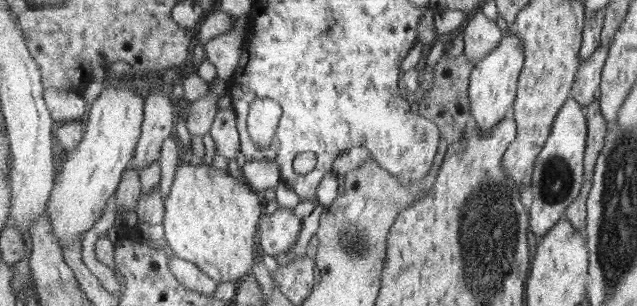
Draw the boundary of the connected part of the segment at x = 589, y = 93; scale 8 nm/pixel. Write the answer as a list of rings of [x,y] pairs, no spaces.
[[[601,44],[600,48],[589,60],[580,64],[571,96],[582,103],[585,112],[587,111],[587,106],[593,102],[593,98],[597,98],[597,94],[600,92],[603,68],[609,52],[610,50]]]

